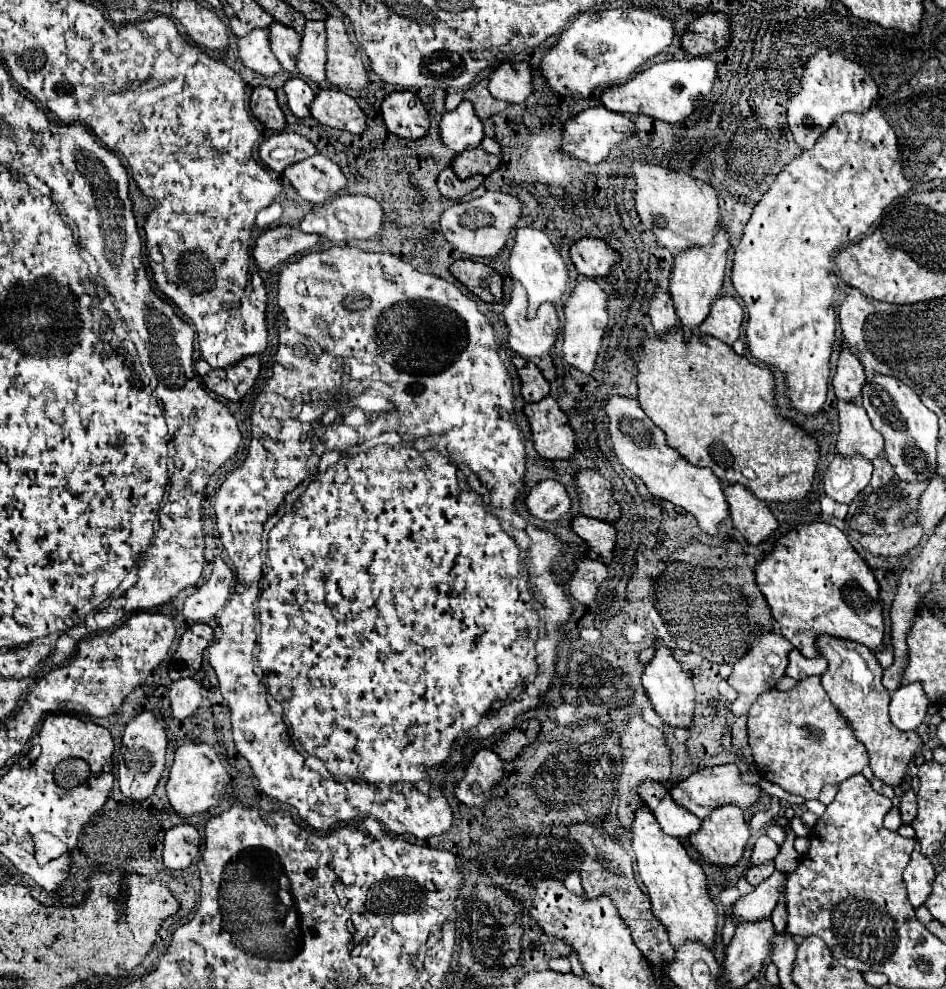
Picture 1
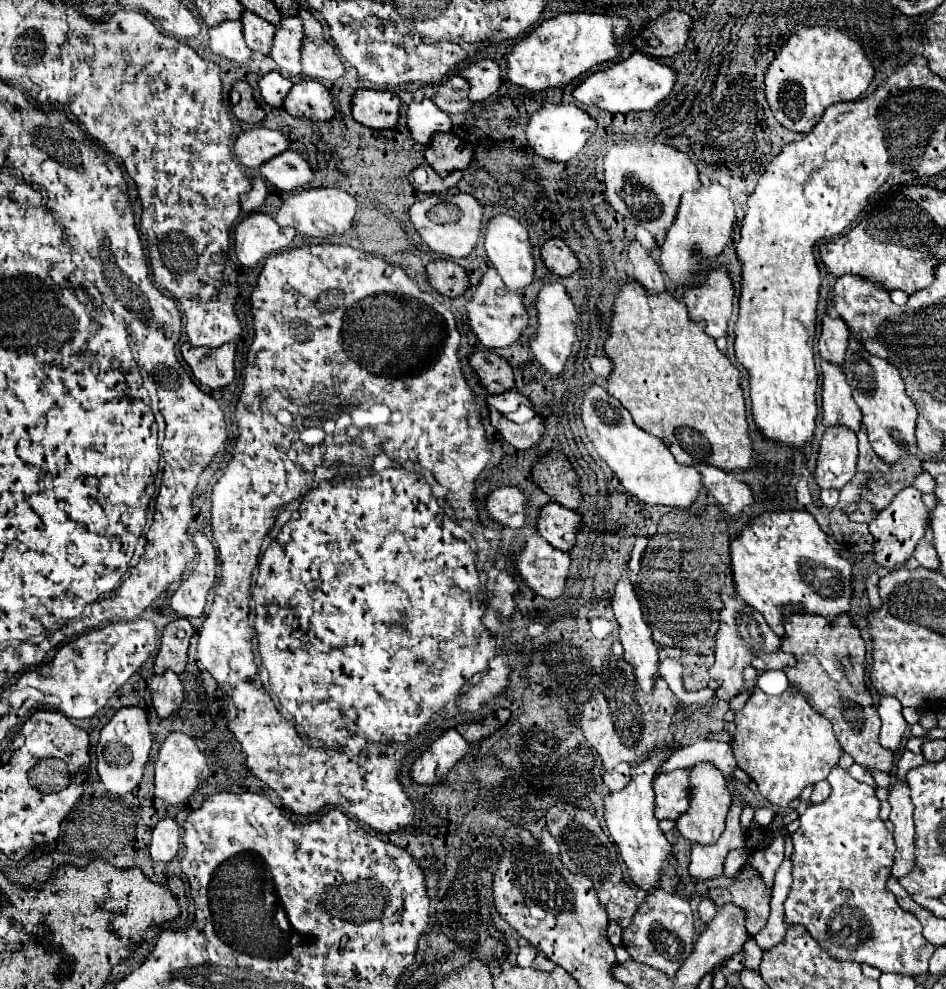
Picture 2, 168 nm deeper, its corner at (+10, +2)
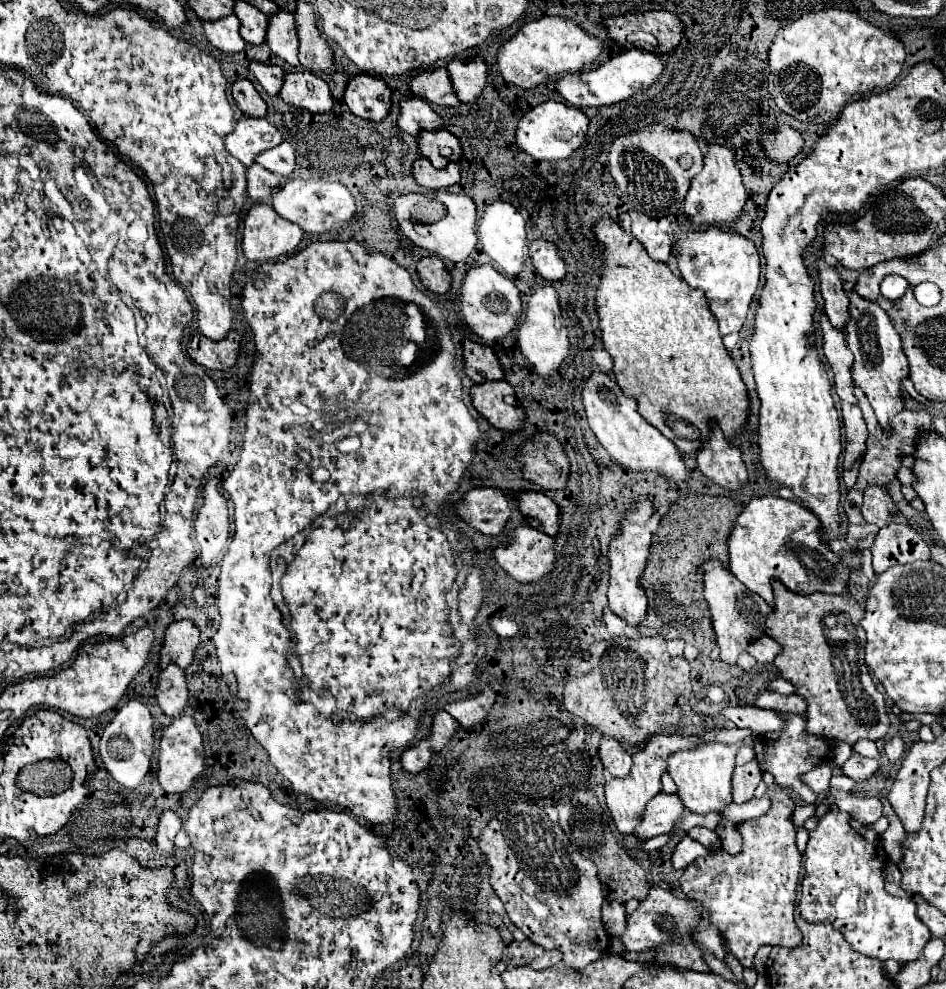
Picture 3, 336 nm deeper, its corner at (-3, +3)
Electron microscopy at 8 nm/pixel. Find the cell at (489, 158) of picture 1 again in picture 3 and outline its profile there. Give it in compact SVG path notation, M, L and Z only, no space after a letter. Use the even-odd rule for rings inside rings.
M422 130L418 134L418 150L432 162L434 168L442 168L446 162L458 162L462 156L458 138L446 130Z

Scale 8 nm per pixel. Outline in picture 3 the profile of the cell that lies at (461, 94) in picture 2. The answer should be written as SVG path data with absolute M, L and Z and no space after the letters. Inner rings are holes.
M434 68L434 70L418 72L414 78L410 78L408 90L414 96L428 100L430 104L460 106L458 98L454 98L454 92L450 90L450 78L446 74L446 68Z

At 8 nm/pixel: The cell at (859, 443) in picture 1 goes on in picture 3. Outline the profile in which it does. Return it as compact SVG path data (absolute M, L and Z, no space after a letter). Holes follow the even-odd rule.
M822 312L820 316L820 330L822 330L822 354L826 362L830 364L830 370L834 372L834 388L842 402L858 404L858 400L852 394L852 374L850 374L850 362L854 360L850 354L850 348L846 346L844 332L834 328L828 320L828 316Z

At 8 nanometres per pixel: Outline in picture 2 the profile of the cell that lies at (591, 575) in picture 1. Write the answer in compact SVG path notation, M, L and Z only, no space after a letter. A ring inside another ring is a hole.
M531 535L525 539L525 549L515 565L537 595L557 599L567 583L571 557L551 547L547 541L543 541L543 537Z

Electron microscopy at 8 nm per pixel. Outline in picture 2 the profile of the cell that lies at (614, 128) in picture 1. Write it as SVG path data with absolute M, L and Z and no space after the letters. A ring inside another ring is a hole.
M545 103L537 113L533 113L525 129L531 149L539 157L551 161L571 161L597 131L599 125L593 117L589 117L587 111L575 105L551 105L551 103Z

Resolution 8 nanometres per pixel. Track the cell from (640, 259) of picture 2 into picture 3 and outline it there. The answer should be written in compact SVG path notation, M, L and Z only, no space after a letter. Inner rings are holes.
M630 212L632 218L632 234L640 238L642 246L646 248L646 252L660 262L668 262L670 258L670 250L672 250L672 240L666 232L662 232L658 228L658 222L646 214L638 214L638 212Z

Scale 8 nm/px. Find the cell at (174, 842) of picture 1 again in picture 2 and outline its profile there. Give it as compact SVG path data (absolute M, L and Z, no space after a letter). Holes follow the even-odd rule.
M163 819L153 827L153 839L151 839L151 857L153 861L169 863L175 859L181 845L181 833L179 825L173 819Z

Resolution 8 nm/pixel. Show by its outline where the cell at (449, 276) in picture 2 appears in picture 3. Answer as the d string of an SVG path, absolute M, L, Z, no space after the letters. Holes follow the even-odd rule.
M426 256L426 258L416 262L416 270L418 270L420 282L424 284L426 290L430 290L434 294L446 294L448 292L448 288L452 284L452 276L440 258Z

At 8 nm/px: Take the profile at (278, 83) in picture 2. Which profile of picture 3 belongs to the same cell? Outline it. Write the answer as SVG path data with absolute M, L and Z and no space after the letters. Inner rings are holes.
M248 62L248 70L254 74L254 78L262 84L268 96L278 96L278 90L282 86L282 74L284 70L272 64L262 64L262 62Z

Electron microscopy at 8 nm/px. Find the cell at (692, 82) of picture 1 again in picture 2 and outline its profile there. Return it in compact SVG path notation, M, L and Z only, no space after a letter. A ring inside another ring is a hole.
M633 53L629 59L615 63L607 71L597 71L589 75L579 87L575 87L573 97L583 105L595 105L609 113L629 113L629 111L651 111L661 101L667 99L675 87L677 69L655 61L645 53Z

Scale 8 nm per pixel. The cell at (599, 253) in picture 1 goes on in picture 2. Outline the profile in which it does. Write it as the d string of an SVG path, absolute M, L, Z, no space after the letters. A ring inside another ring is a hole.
M549 239L541 247L541 257L555 275L571 275L579 269L579 259L563 239Z

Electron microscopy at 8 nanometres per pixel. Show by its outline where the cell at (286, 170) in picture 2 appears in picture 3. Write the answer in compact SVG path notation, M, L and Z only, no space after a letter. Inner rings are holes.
M282 142L280 146L274 146L270 150L264 150L262 154L256 156L256 162L260 166L264 166L266 170L280 174L280 176L288 176L292 174L292 170L296 168L296 154L294 154L294 146L288 142Z

